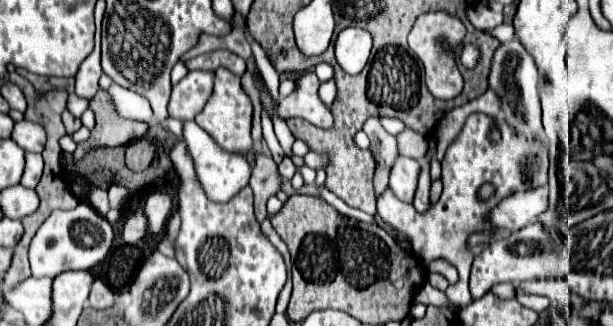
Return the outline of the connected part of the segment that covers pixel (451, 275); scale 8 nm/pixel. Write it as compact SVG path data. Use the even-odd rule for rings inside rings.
M441 258L435 260L435 272L443 274L449 280L449 284L455 284L457 282L457 270L455 270L455 266L451 266L449 262L445 262Z

